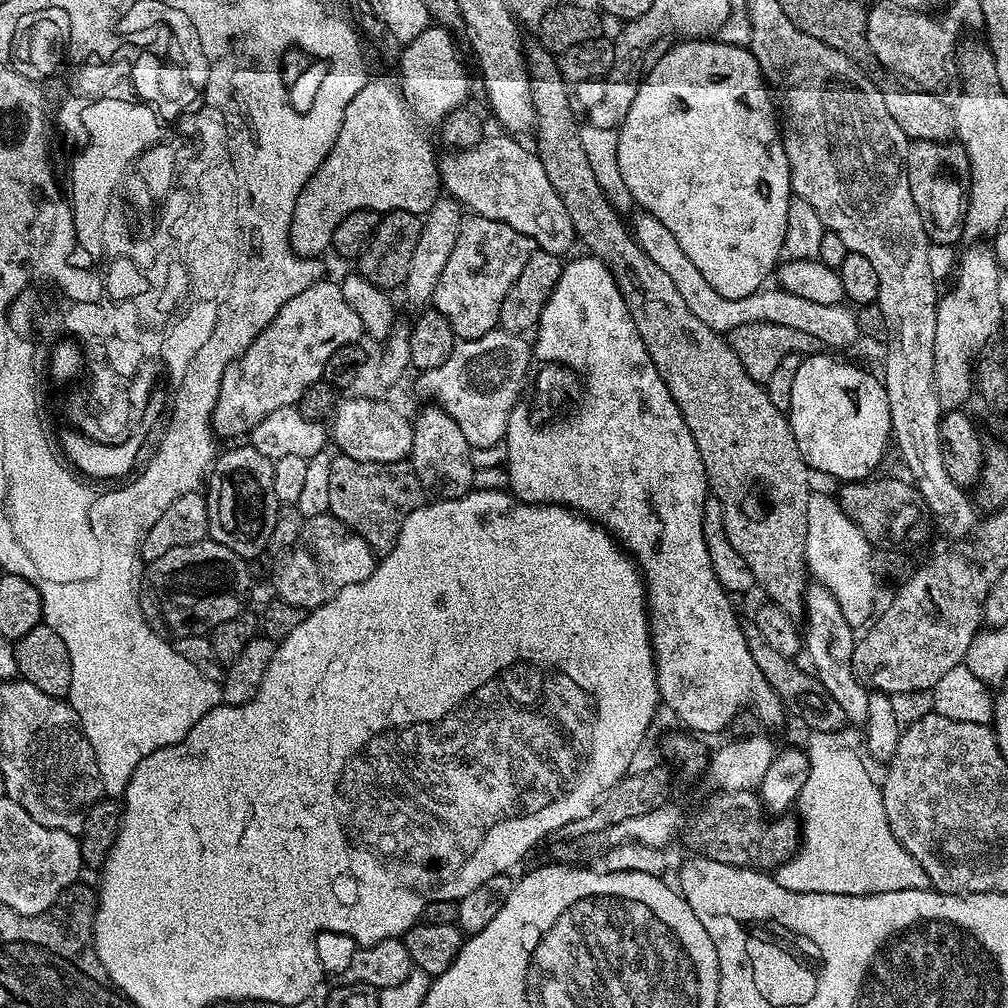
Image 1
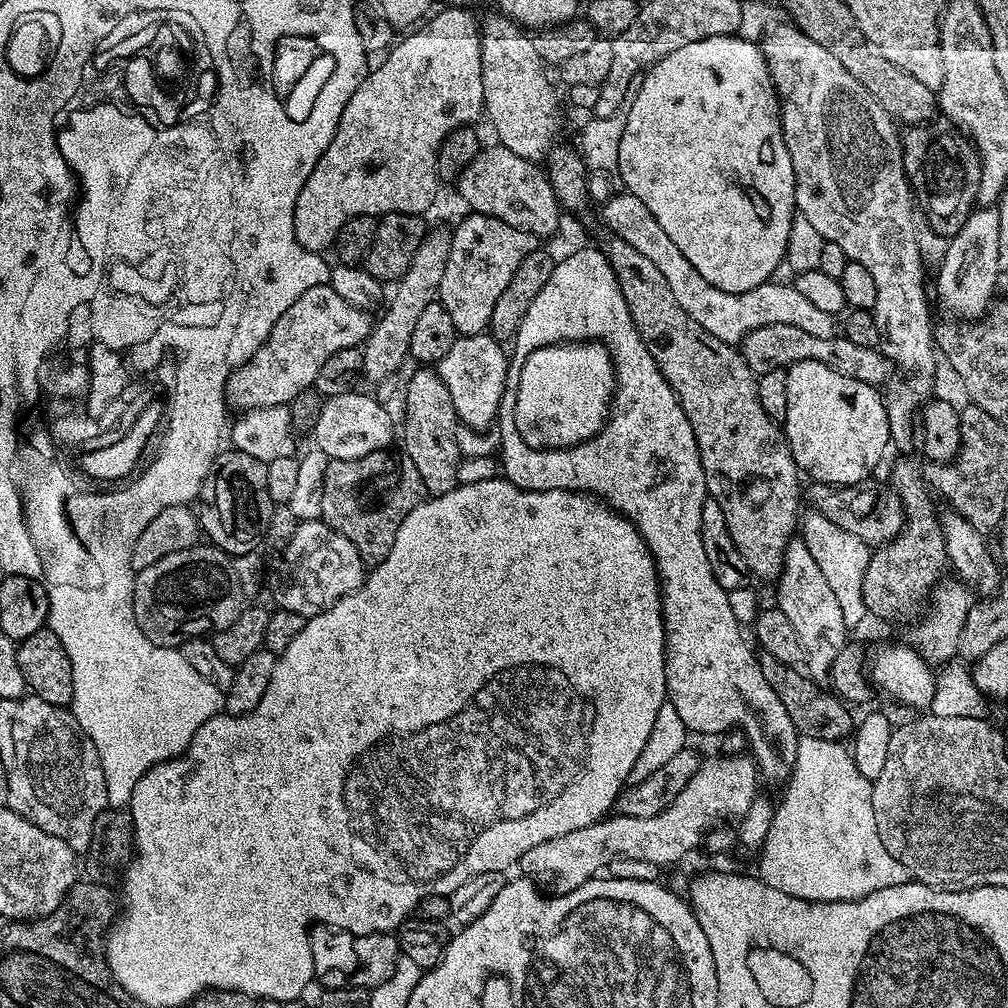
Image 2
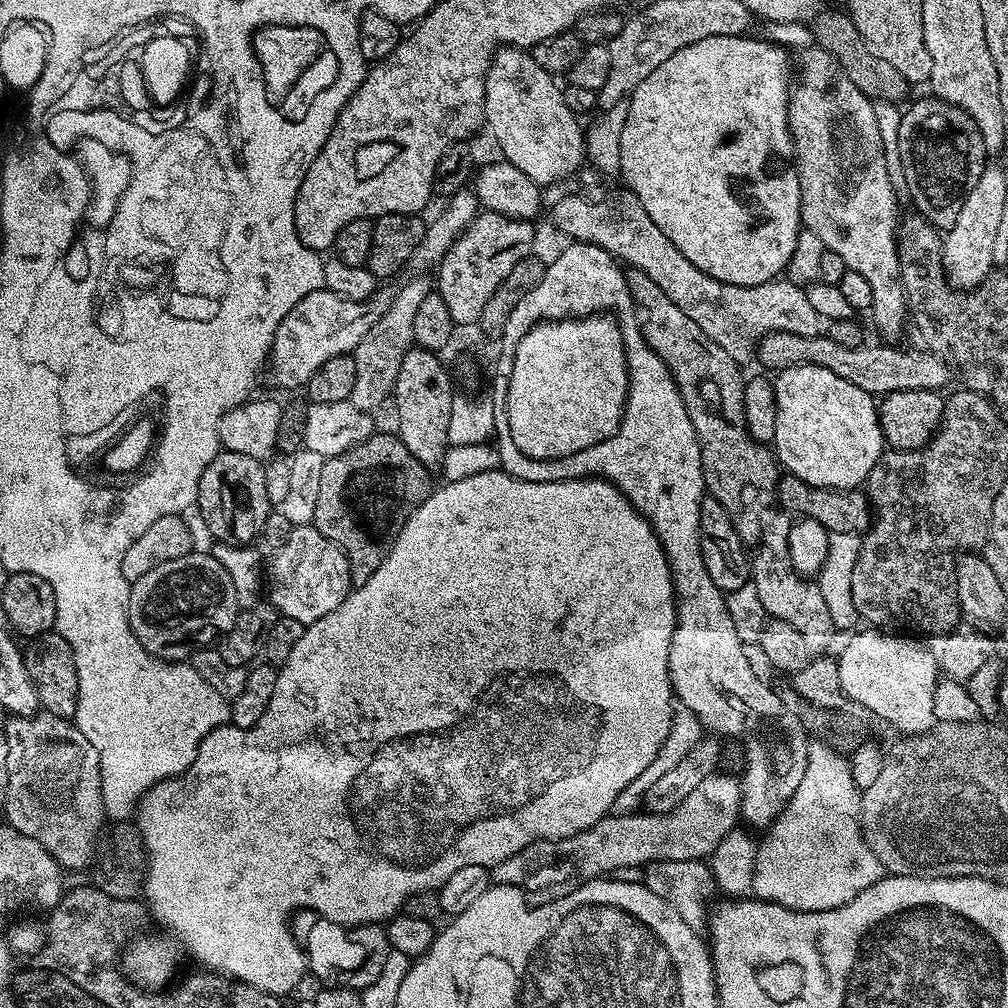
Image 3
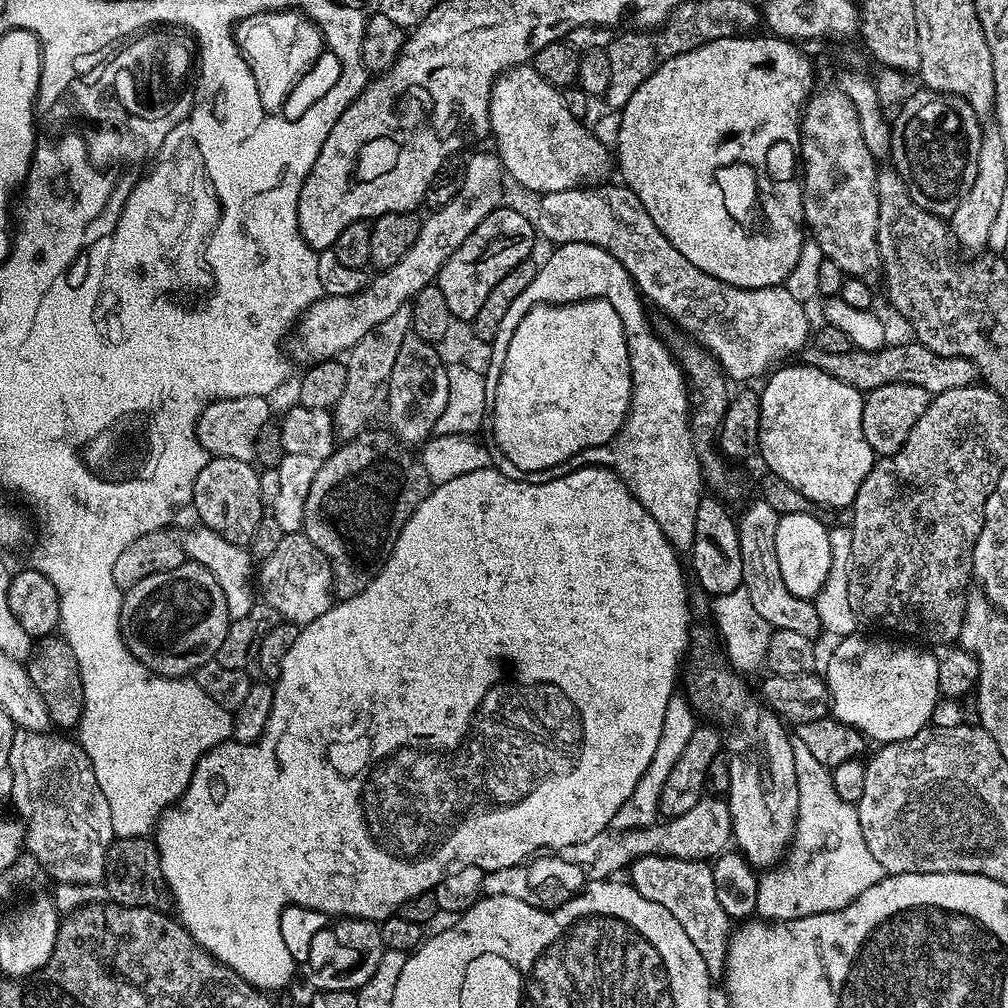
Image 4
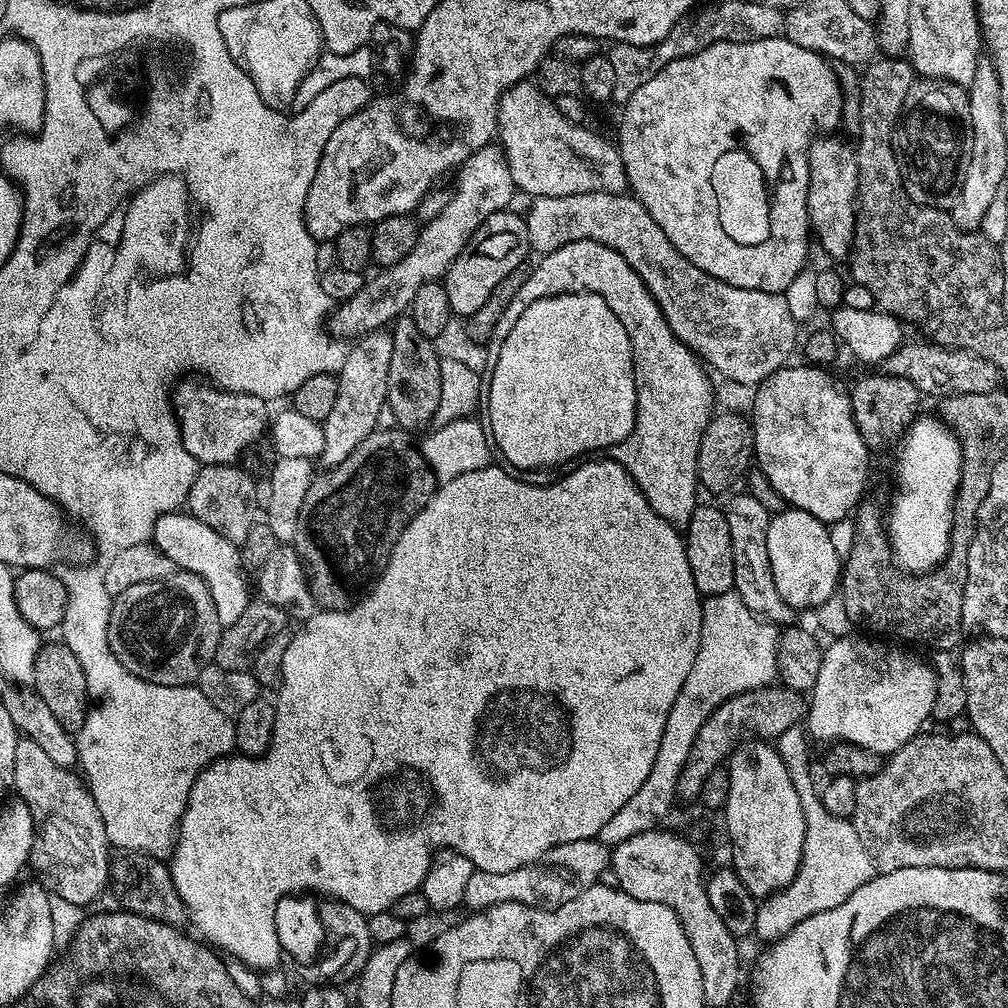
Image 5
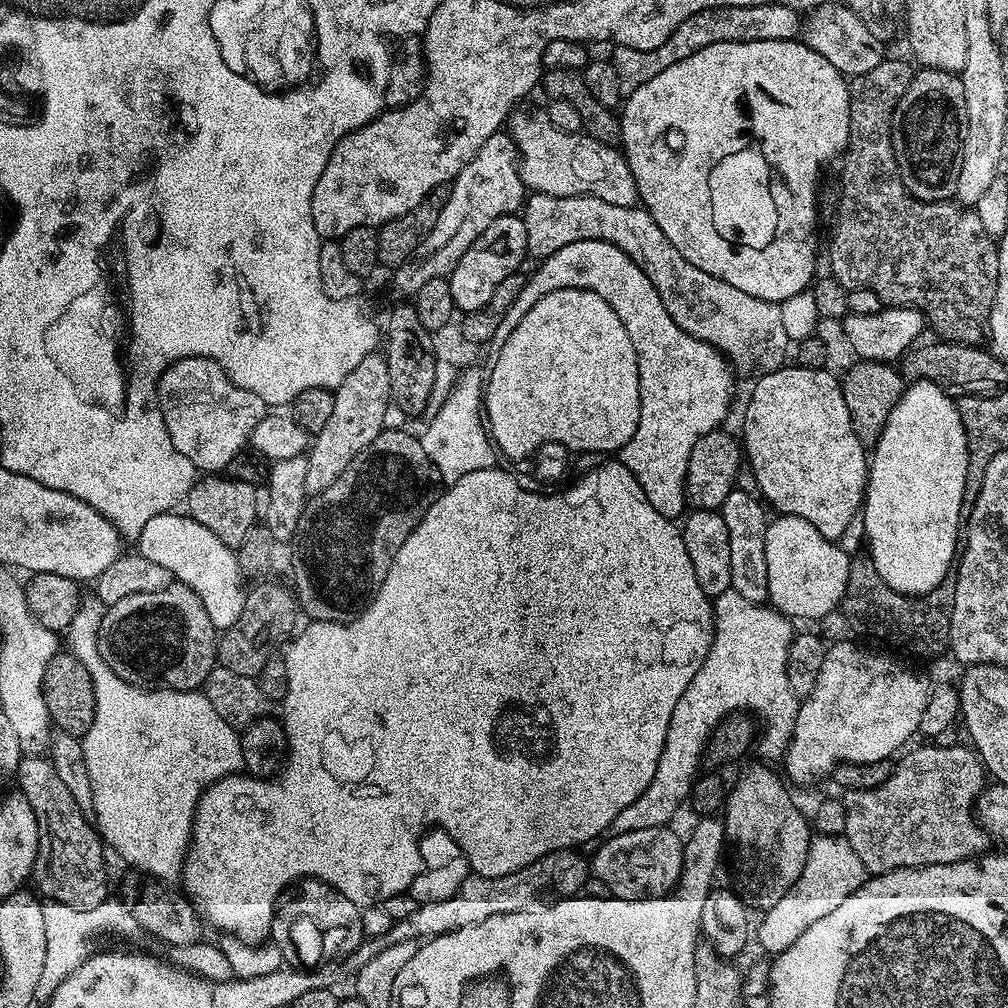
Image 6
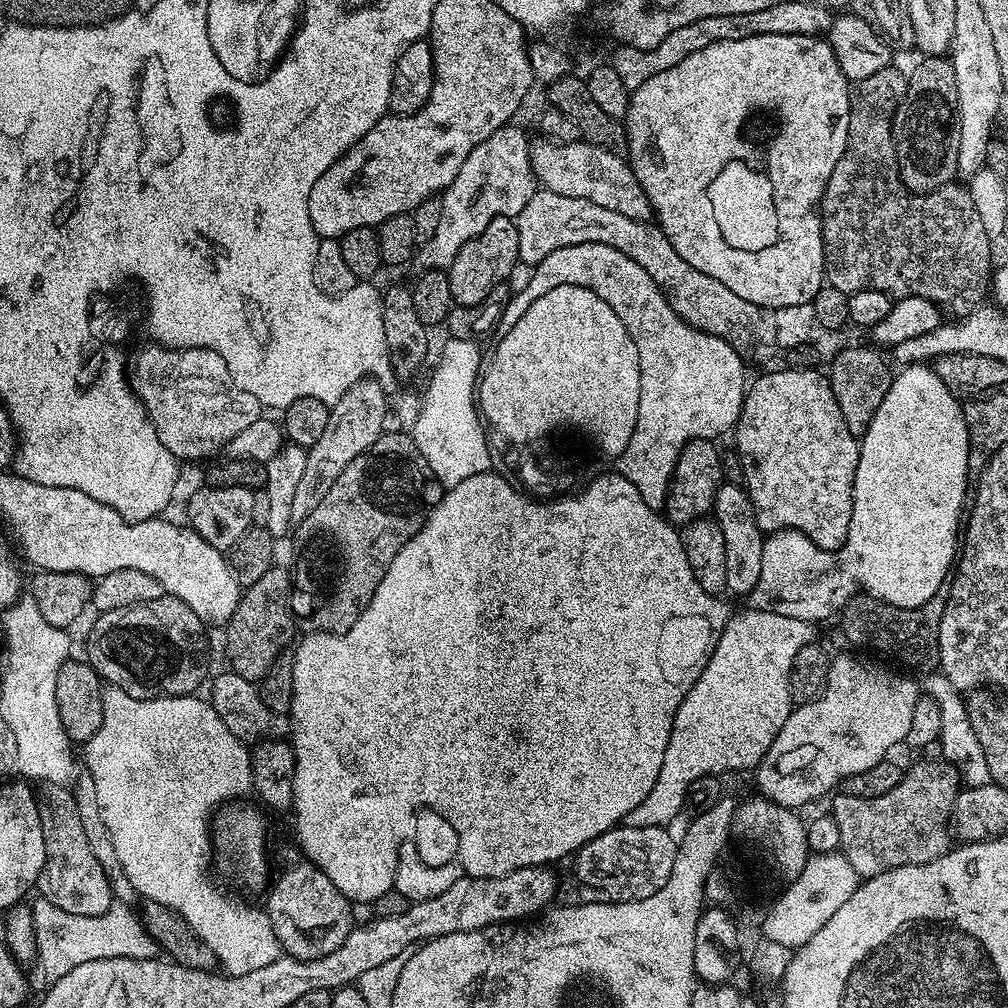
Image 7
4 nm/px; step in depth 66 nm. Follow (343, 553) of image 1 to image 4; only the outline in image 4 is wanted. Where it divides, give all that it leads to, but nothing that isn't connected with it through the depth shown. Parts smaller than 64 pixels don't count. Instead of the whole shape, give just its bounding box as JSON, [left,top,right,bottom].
[258,531,334,626]

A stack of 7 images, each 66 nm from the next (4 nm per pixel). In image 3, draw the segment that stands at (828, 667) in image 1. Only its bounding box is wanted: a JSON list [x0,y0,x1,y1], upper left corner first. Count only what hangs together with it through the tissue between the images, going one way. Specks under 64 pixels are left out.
[750,510,838,654]

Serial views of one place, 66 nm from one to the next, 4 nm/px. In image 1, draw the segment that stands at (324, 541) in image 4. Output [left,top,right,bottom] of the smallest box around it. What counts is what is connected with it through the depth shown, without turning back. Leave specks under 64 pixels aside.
[328,454,426,554]

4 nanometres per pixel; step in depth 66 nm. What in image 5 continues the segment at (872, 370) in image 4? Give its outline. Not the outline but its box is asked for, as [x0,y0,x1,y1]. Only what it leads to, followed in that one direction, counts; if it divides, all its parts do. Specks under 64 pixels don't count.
[882,342,1001,397]

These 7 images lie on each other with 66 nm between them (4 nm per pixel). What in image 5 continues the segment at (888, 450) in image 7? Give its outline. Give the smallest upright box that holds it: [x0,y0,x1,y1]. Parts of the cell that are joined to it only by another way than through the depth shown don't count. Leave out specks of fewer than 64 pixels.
[766,415,960,610]

